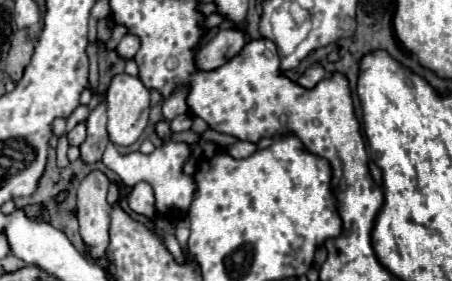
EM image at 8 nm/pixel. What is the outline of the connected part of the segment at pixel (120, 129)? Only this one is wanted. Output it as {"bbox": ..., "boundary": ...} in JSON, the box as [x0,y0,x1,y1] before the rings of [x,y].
{"bbox":[108,75,150,145],"boundary":[[[114,75],[108,87],[108,135],[116,145],[132,145],[150,115],[150,93],[138,77]]]}

